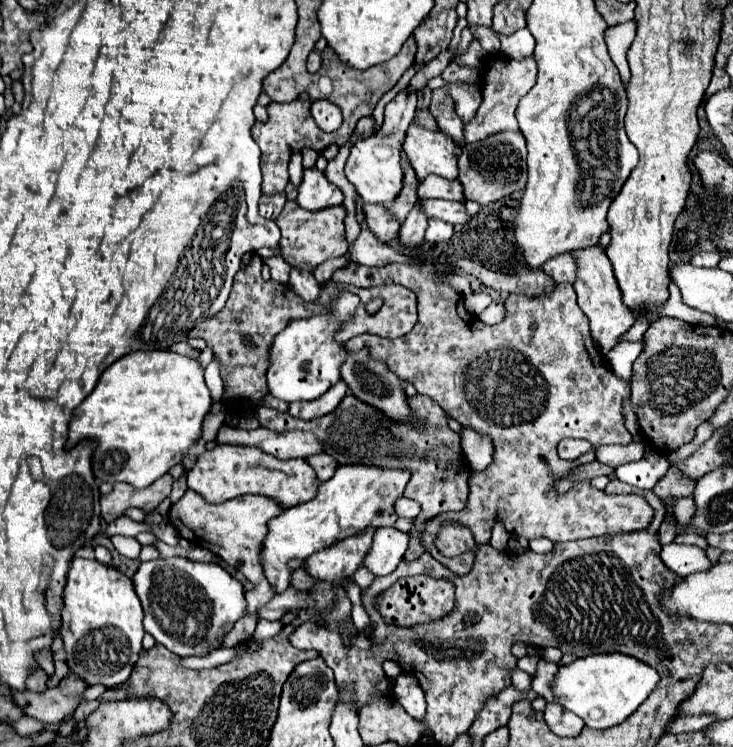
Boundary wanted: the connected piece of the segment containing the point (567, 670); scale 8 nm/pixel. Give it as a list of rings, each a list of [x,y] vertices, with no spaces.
[[[592,654],[560,666],[552,680],[554,702],[574,712],[588,728],[606,730],[622,724],[656,688],[660,676],[654,668],[622,654]]]

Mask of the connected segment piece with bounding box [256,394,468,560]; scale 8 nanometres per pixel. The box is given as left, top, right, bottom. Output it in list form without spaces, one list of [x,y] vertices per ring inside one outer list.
[[[350,394],[338,404],[334,412],[314,420],[294,418],[288,412],[278,412],[268,406],[260,406],[256,410],[256,418],[262,428],[276,432],[286,430],[314,432],[322,440],[326,454],[334,456],[338,464],[374,464],[384,468],[408,468],[412,472],[412,478],[406,486],[404,496],[416,500],[422,506],[422,510],[414,518],[414,526],[408,532],[410,544],[404,554],[404,560],[416,560],[418,556],[424,554],[422,544],[418,540],[424,520],[430,520],[448,510],[462,510],[466,506],[468,466],[460,448],[460,436],[448,428],[444,410],[428,396],[412,396],[408,400],[414,412],[426,416],[426,432],[414,432],[414,428],[406,428],[406,424],[394,424],[392,420],[386,420],[382,412],[360,402],[356,396]]]

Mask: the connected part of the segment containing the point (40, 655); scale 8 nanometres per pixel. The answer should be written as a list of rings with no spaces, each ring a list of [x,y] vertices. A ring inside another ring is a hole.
[[[44,649],[39,651],[35,653],[35,658],[47,675],[52,675],[54,673],[53,654],[51,650]]]

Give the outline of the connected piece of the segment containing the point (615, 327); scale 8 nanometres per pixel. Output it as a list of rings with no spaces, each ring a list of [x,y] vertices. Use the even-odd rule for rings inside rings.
[[[598,246],[586,248],[586,252],[572,252],[578,258],[578,280],[574,282],[574,290],[578,296],[578,306],[590,320],[590,334],[594,344],[602,354],[608,354],[622,338],[622,334],[634,324],[634,314],[622,302],[622,292],[612,272],[612,264],[604,250]]]

